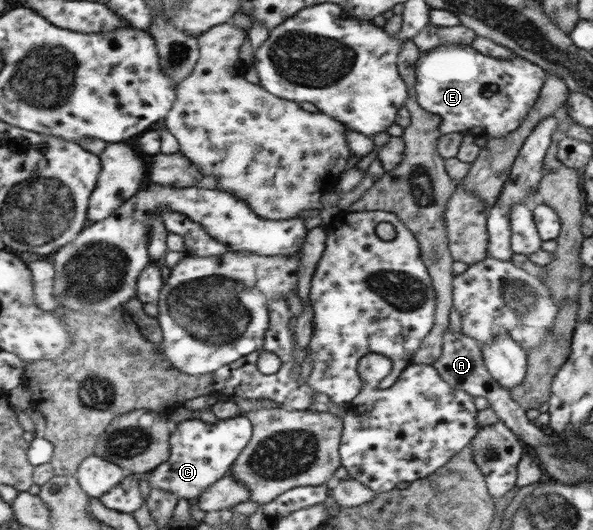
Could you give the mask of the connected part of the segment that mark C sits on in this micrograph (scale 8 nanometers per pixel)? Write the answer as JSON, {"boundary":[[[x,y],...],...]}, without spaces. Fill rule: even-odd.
{"boundary":[[[243,414],[214,424],[194,418],[181,421],[177,424],[176,431],[169,436],[171,451],[168,460],[157,466],[146,481],[152,489],[166,489],[188,501],[198,498],[203,490],[229,472],[252,433],[253,424]]]}

